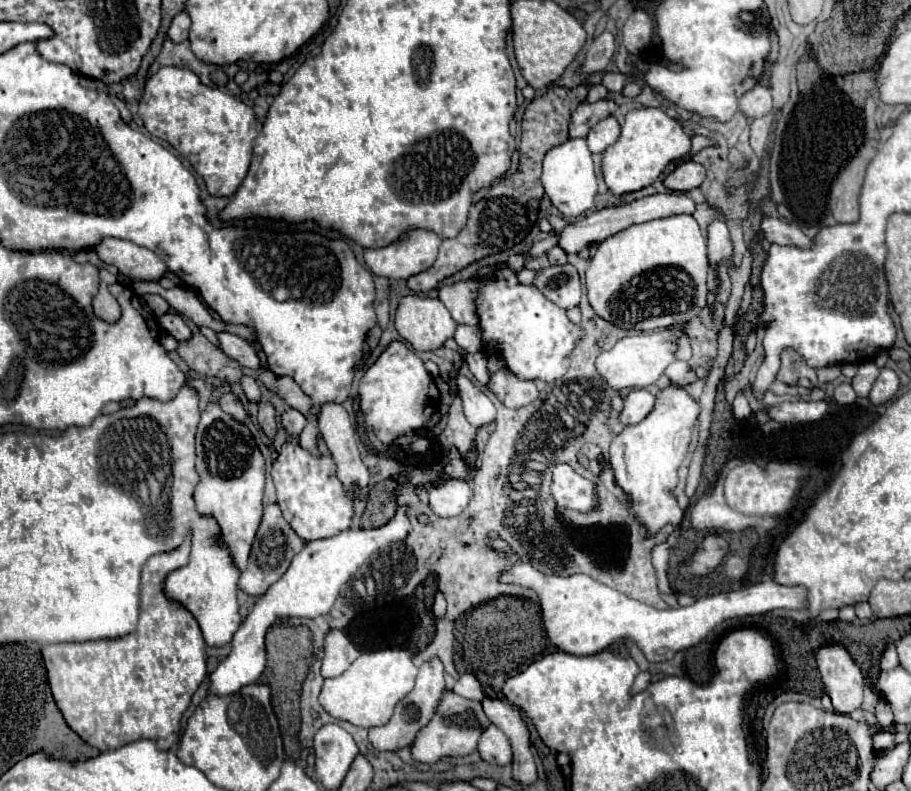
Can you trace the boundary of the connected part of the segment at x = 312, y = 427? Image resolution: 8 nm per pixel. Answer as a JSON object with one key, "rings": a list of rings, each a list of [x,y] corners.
{"rings":[[[316,406],[312,408],[312,414],[308,414],[308,426],[304,428],[298,444],[310,452],[312,456],[320,456],[320,450],[318,450],[318,426],[316,426]]]}

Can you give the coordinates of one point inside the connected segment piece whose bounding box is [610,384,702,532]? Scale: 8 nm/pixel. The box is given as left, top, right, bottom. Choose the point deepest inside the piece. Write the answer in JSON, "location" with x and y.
{"location":[645,457]}

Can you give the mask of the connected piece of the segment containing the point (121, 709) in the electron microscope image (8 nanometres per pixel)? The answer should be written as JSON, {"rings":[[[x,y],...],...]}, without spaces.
{"rings":[[[190,536],[170,552],[160,552],[148,558],[142,568],[142,596],[140,596],[140,620],[134,632],[122,638],[92,640],[92,642],[66,642],[42,646],[44,666],[48,670],[48,682],[52,696],[64,714],[68,726],[90,746],[100,752],[116,750],[136,740],[154,740],[158,750],[170,750],[178,740],[180,718],[188,708],[192,694],[206,678],[206,644],[202,640],[198,622],[176,600],[164,592],[164,580],[170,572],[188,564]]]}

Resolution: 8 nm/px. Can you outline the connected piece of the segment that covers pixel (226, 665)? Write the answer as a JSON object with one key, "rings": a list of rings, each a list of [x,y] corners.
{"rings":[[[398,508],[398,514],[382,528],[374,530],[344,530],[332,538],[310,540],[302,552],[292,558],[290,568],[286,574],[274,582],[264,596],[254,604],[252,612],[244,618],[242,626],[232,636],[232,650],[230,654],[216,666],[210,674],[210,694],[212,696],[228,696],[236,690],[254,684],[266,668],[266,650],[264,650],[264,636],[266,630],[282,618],[300,616],[300,618],[316,618],[328,614],[340,588],[356,574],[358,566],[362,566],[372,552],[388,546],[392,542],[406,538],[410,532],[410,522],[404,508]]]}

